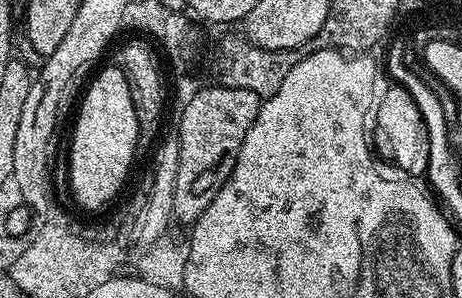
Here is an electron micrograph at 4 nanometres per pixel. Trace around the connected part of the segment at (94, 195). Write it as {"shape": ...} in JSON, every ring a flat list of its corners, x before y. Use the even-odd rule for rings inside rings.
{"shape":[[110,65,96,75,89,80,86,96,81,96,77,104,74,136,70,139,70,191,75,201,90,211,117,197,138,151,138,118,124,73]]}

